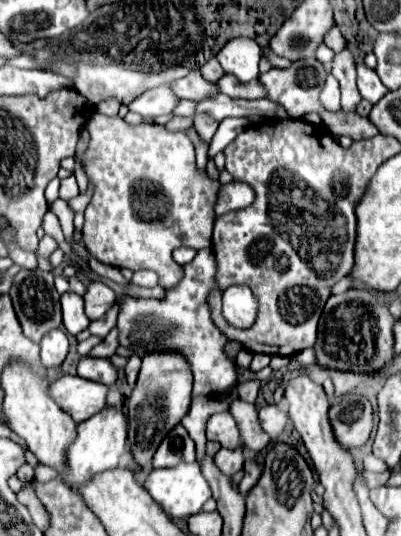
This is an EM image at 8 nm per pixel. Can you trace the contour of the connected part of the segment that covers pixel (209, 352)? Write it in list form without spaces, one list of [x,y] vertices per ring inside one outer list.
[[[200,249],[192,263],[184,265],[182,283],[168,291],[164,301],[158,299],[136,299],[122,295],[118,329],[120,345],[132,347],[136,355],[144,355],[152,349],[178,349],[186,355],[194,373],[194,395],[220,395],[236,381],[236,371],[232,361],[224,353],[224,343],[228,341],[210,321],[210,311],[206,297],[212,291],[212,275],[216,273],[216,259],[212,249]]]

